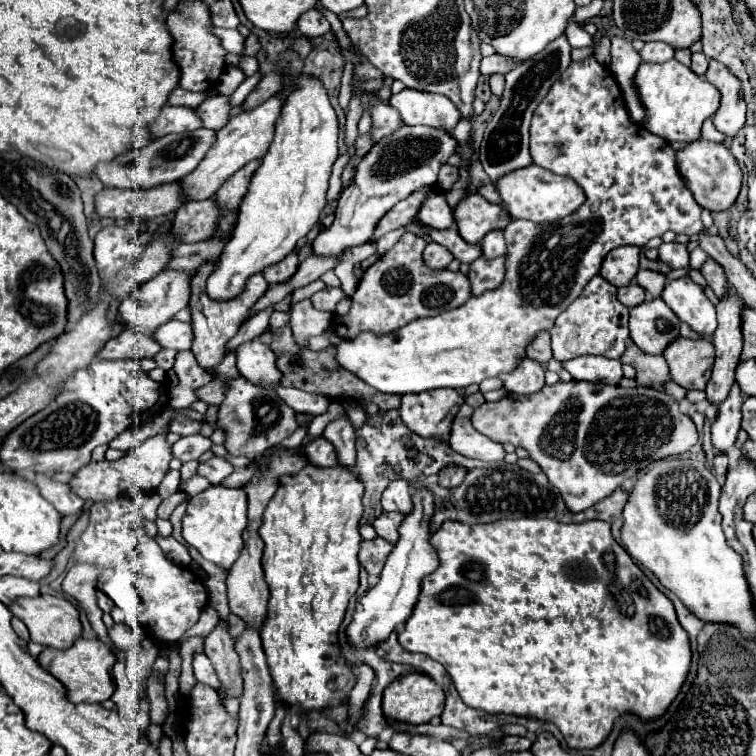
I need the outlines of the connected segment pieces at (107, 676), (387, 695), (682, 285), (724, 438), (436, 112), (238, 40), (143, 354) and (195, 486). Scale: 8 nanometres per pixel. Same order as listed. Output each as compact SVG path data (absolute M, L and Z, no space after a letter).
M79 638L75 644L67 650L55 650L55 648L45 648L37 662L51 672L67 690L67 698L75 704L79 702L105 702L111 698L115 692L115 680L113 680L113 664L115 664L115 654L101 642L101 640L85 640Z
M409 672L395 678L383 692L383 714L391 722L425 724L443 712L445 694L425 674Z
M689 276L665 284L661 298L675 312L675 316L689 324L691 330L711 336L717 328L717 314L713 302L705 296L703 288Z
M735 382L727 394L727 398L721 402L715 422L711 424L711 438L713 446L719 452L725 452L729 446L733 446L737 432L741 428L741 406L743 406L743 392L741 386Z
M405 88L403 92L393 94L389 102L399 112L401 120L407 126L423 124L423 126L443 128L443 130L451 132L461 118L459 110L455 108L455 104L449 98L431 94L431 92Z
M211 25L211 32L221 38L225 50L229 50L231 54L237 54L237 56L243 54L243 50L245 50L245 38L237 30L225 30L225 28L217 28Z
M125 328L117 338L107 342L107 346L99 352L99 358L111 360L141 360L141 358L155 358L161 352L161 346L147 334L139 334L133 328Z
M195 474L195 476L187 482L187 486L183 486L183 490L187 490L187 494L189 494L190 497L193 497L202 492L208 486L210 486L209 482L206 483L199 474Z

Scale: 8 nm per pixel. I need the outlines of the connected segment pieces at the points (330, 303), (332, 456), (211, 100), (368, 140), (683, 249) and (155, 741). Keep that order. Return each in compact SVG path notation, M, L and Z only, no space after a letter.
M323 288L321 292L311 296L311 304L317 310L325 310L325 312L335 312L335 306L347 298L347 294L341 288Z
M319 438L313 440L311 444L305 446L307 458L313 466L317 468L329 468L329 466L337 466L337 454L335 448L331 446L331 442L327 442L327 438Z
M209 96L203 106L197 108L197 114L203 118L205 128L221 130L229 122L231 104L227 96Z
M369 130L367 134L357 138L357 142L355 142L355 156L359 156L359 158L365 156L371 150L371 146L373 146L373 136L371 136L371 130Z
M679 242L663 244L659 248L659 260L663 260L665 264L669 264L671 268L689 266L689 250L687 250L687 244L679 244Z
M149 722L149 726L147 726L147 738L149 738L151 744L157 749L159 749L162 734L163 729L161 724L157 724L157 722Z

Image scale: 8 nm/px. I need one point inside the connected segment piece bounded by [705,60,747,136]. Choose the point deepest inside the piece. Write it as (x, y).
(729, 118)

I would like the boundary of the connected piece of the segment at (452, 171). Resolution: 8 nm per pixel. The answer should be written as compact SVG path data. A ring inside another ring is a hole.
M443 164L441 170L439 170L439 178L437 178L437 186L447 192L453 188L453 184L459 180L459 170L455 166L449 166L449 164Z

